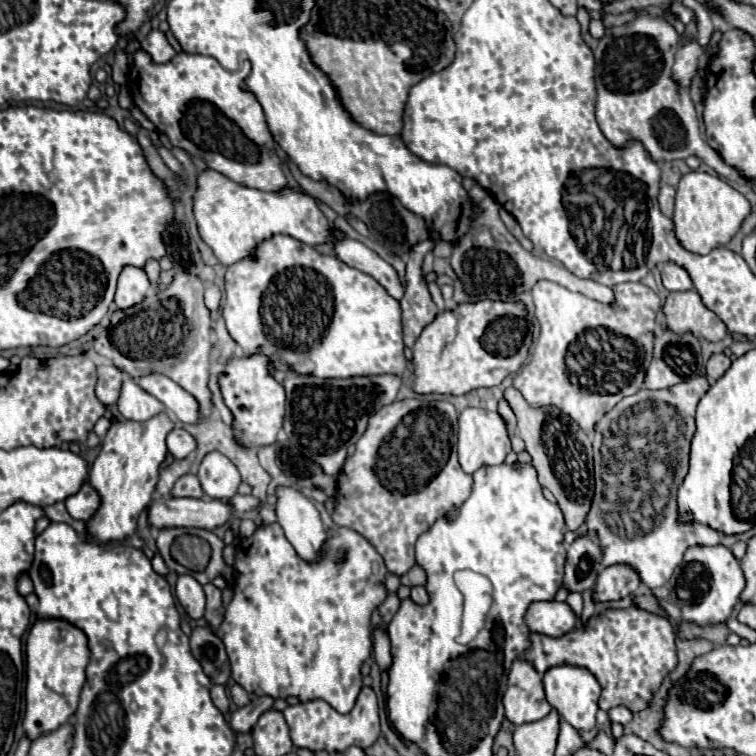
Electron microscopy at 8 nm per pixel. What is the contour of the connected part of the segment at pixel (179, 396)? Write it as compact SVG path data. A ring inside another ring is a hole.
M150 374L140 378L138 382L146 392L150 392L154 398L158 398L168 412L172 412L180 422L184 424L198 424L200 412L198 402L192 394L188 394L184 388L180 388L176 382L172 382L164 374Z

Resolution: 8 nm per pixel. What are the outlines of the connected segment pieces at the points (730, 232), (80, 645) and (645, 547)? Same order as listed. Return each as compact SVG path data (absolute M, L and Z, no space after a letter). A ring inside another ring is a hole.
M690 172L682 176L676 188L676 208L672 216L674 234L688 252L704 256L712 252L712 248L726 246L732 240L732 236L740 230L748 214L750 214L748 200L730 184L706 172Z
M38 618L26 638L26 682L24 732L32 742L44 734L54 732L70 720L76 712L80 690L86 682L84 668L88 664L90 652L86 644L86 634L64 622L64 620L42 620Z
M694 378L690 382L680 382L670 388L670 400L662 400L662 392L652 392L652 390L642 390L638 396L624 398L616 406L616 422L622 432L612 430L610 422L600 422L596 428L596 438L594 438L594 476L596 476L596 494L592 500L592 508L586 520L586 526L590 532L596 530L596 536L600 540L602 548L602 558L604 564L632 564L630 568L636 570L640 576L640 582L646 588L658 588L664 586L674 568L680 564L684 552L690 546L714 546L714 544L724 544L726 548L732 548L738 536L722 536L714 532L708 526L702 526L698 522L690 524L680 524L678 522L678 510L676 510L676 490L682 478L686 476L688 470L688 450L690 450L690 438L695 432L695 413L698 400L706 394L710 388L706 378ZM634 410L636 416L630 416L628 412Z

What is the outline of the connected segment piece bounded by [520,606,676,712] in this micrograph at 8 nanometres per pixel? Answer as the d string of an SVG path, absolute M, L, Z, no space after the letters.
M632 606L624 610L606 610L602 616L590 618L590 622L580 630L572 630L560 638L530 634L530 648L520 658L530 662L538 674L564 664L586 668L596 676L602 688L602 710L626 706L628 710L638 712L648 706L648 700L660 686L662 678L674 670L676 644L668 618Z

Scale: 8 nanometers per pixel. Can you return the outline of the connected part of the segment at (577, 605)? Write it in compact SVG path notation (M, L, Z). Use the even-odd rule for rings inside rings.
M570 592L568 594L566 602L570 605L572 610L575 613L575 616L577 618L577 624L576 627L580 627L582 625L581 622L581 614L583 610L583 598L580 593L576 592Z

